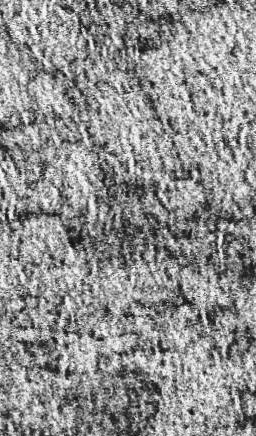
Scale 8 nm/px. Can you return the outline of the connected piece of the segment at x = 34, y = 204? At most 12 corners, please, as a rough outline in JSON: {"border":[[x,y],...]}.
{"border":[[45,178],[29,184],[25,202],[35,214],[59,212],[63,194]]}

